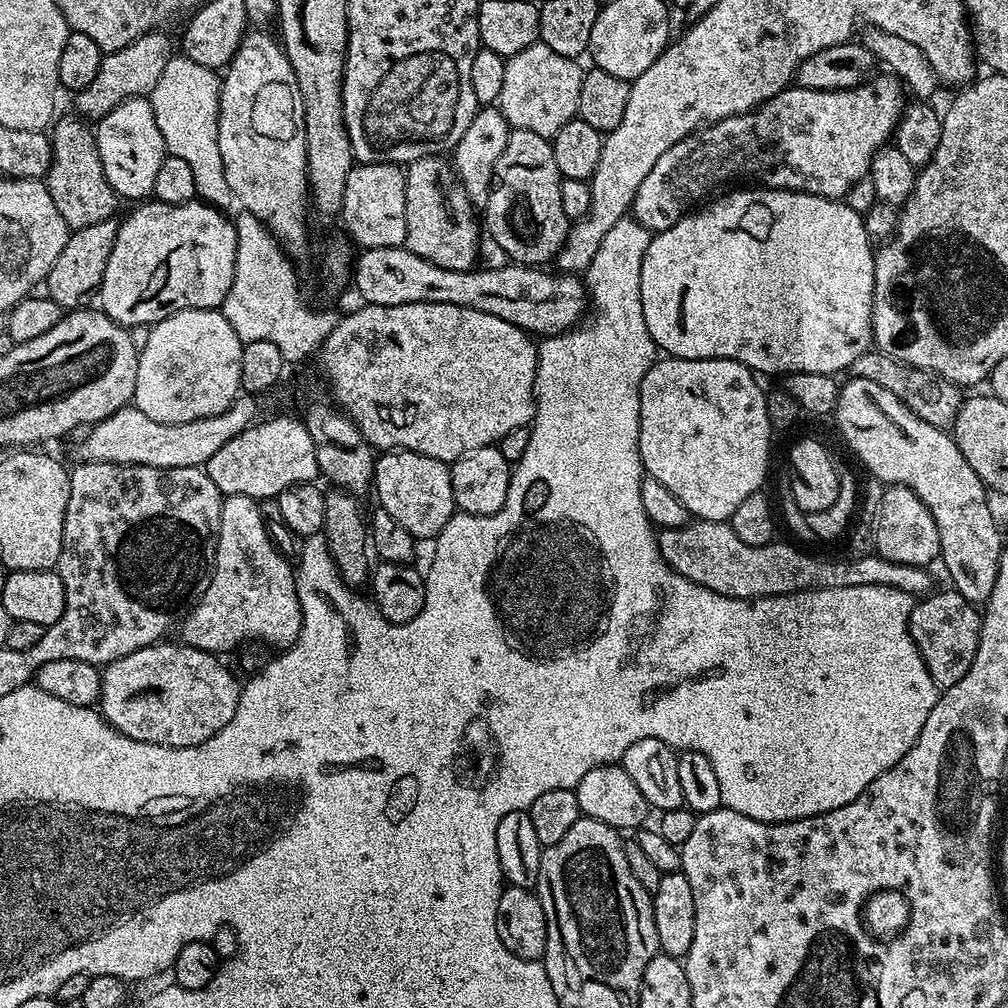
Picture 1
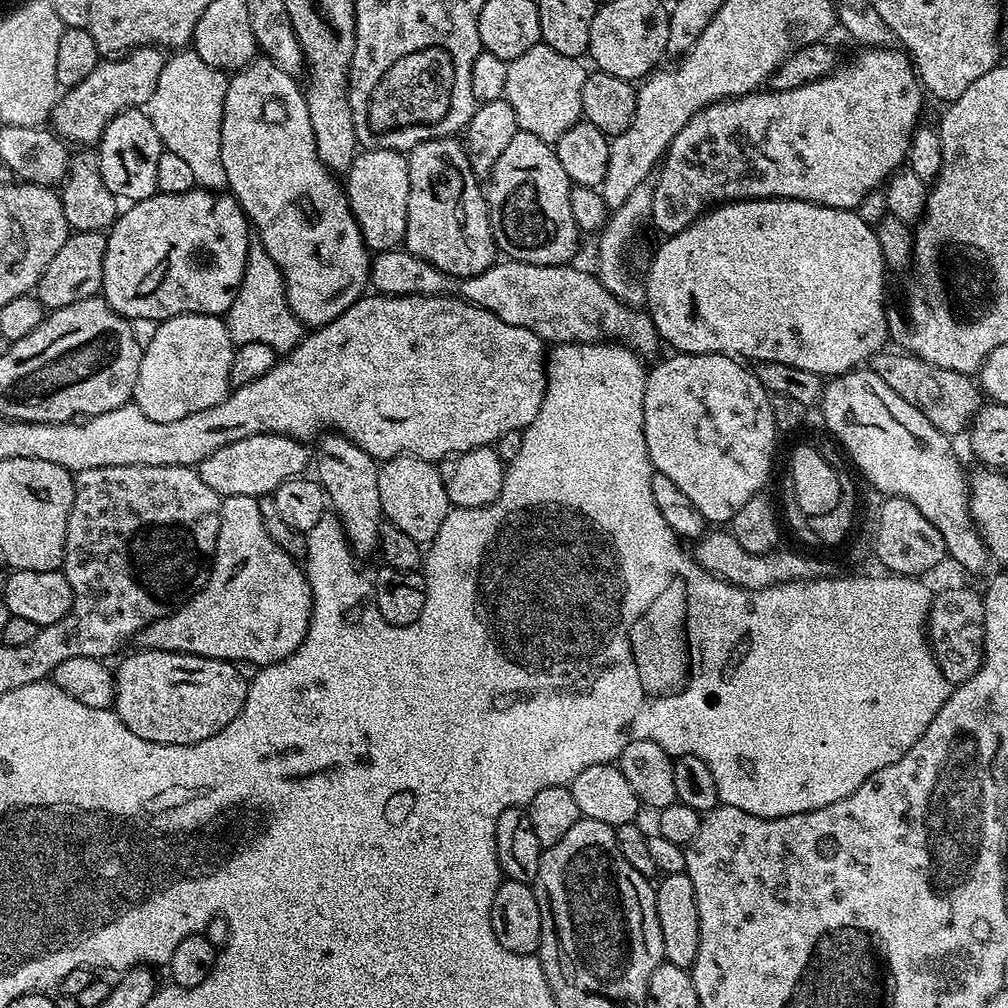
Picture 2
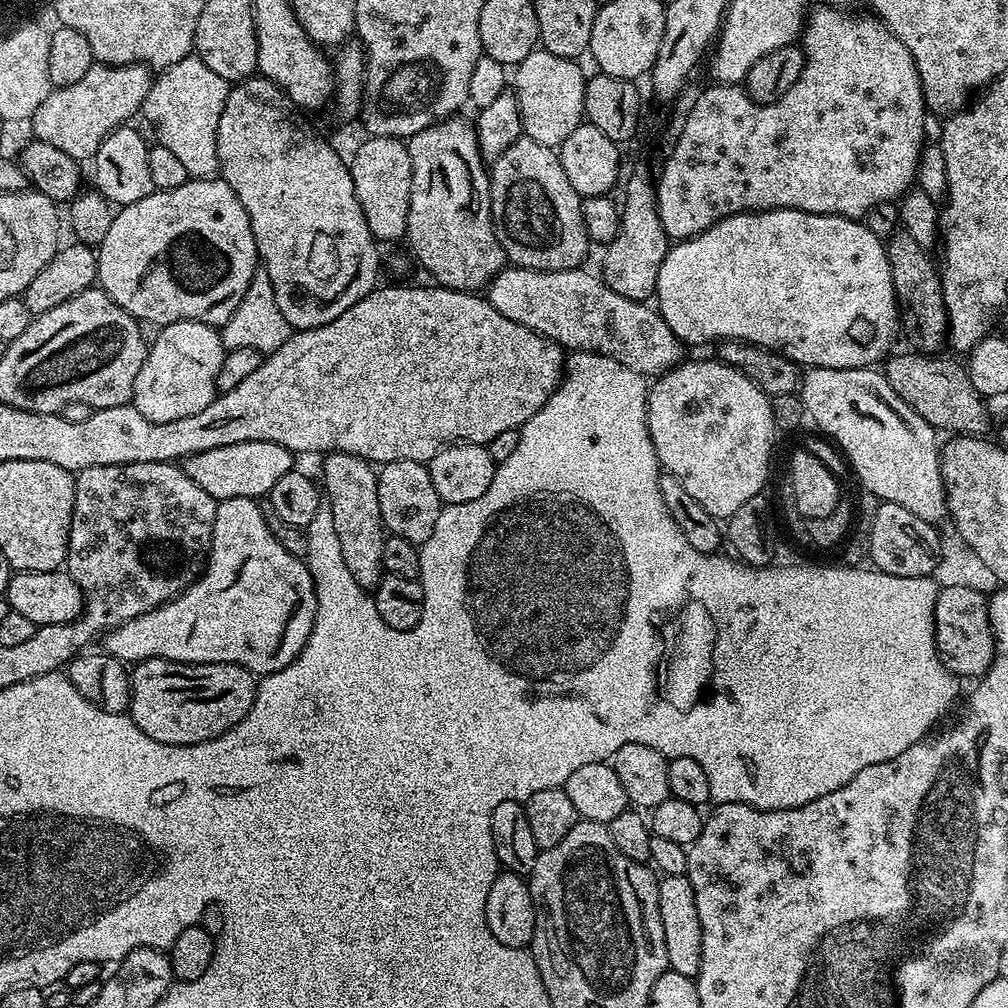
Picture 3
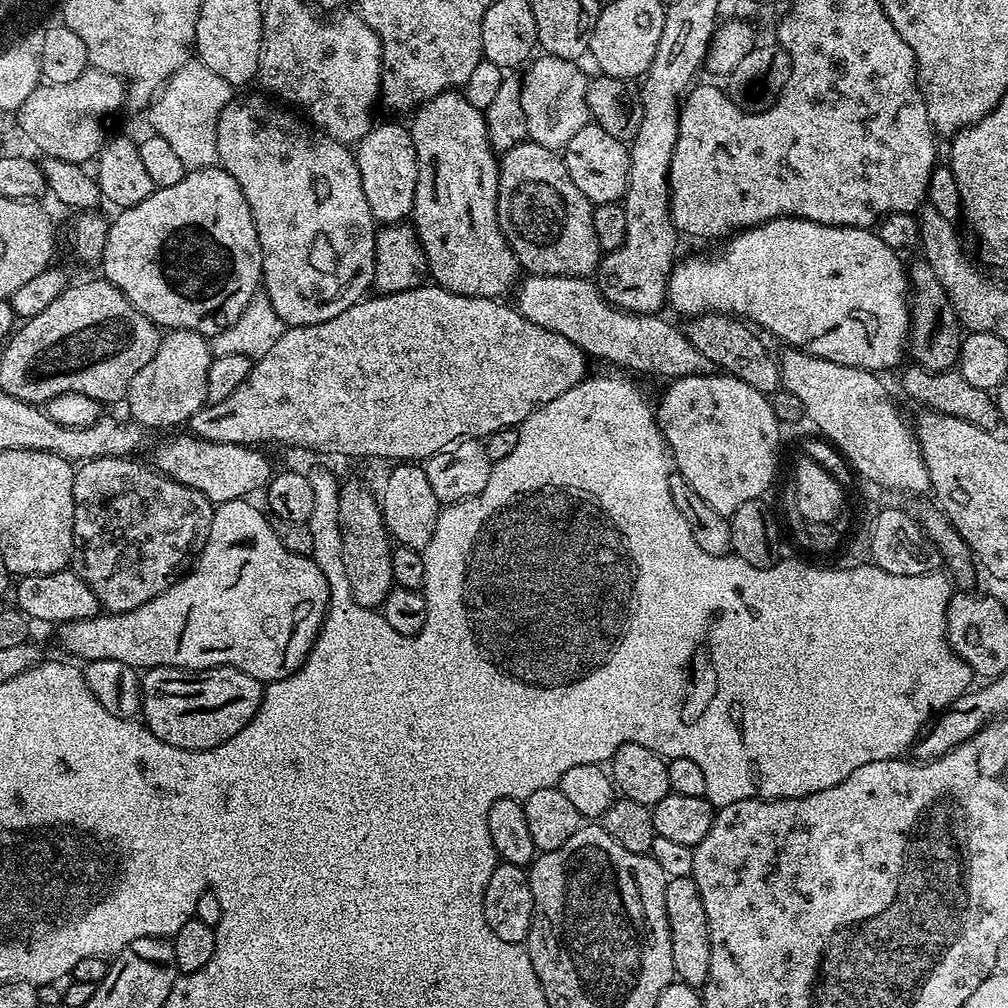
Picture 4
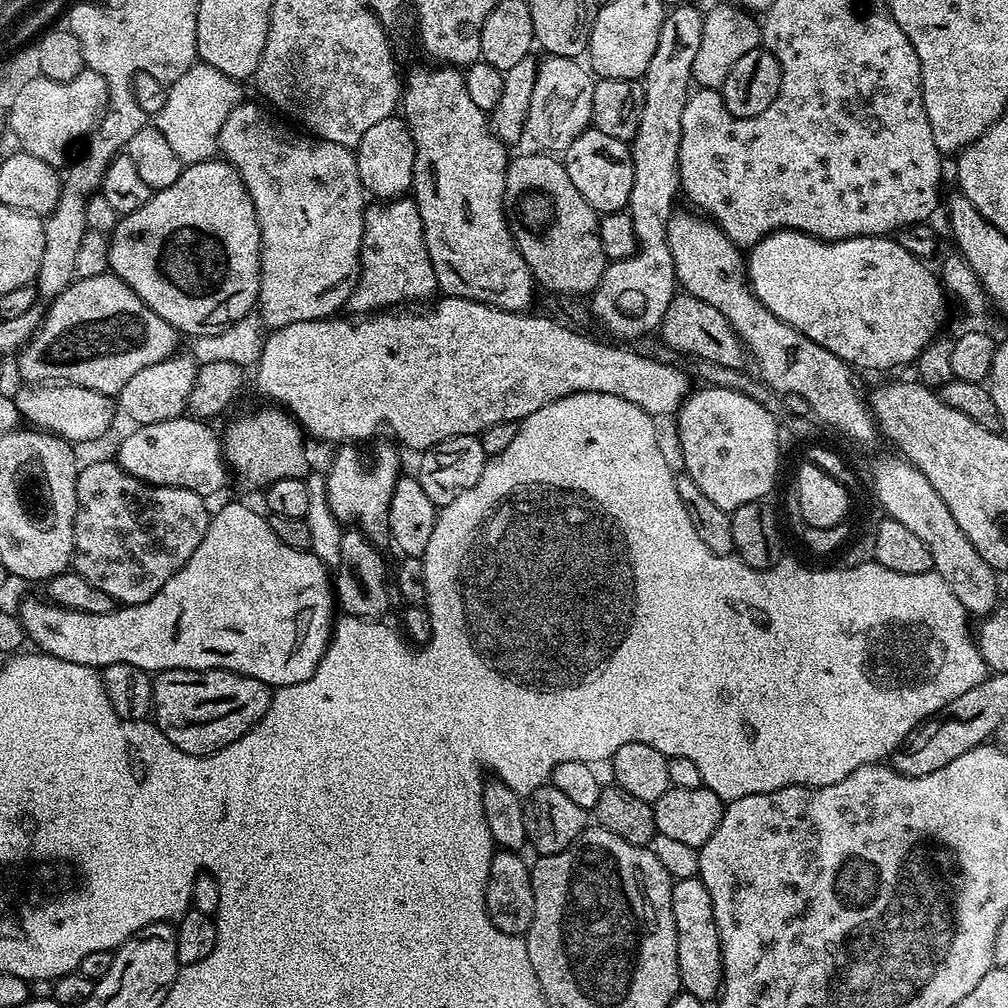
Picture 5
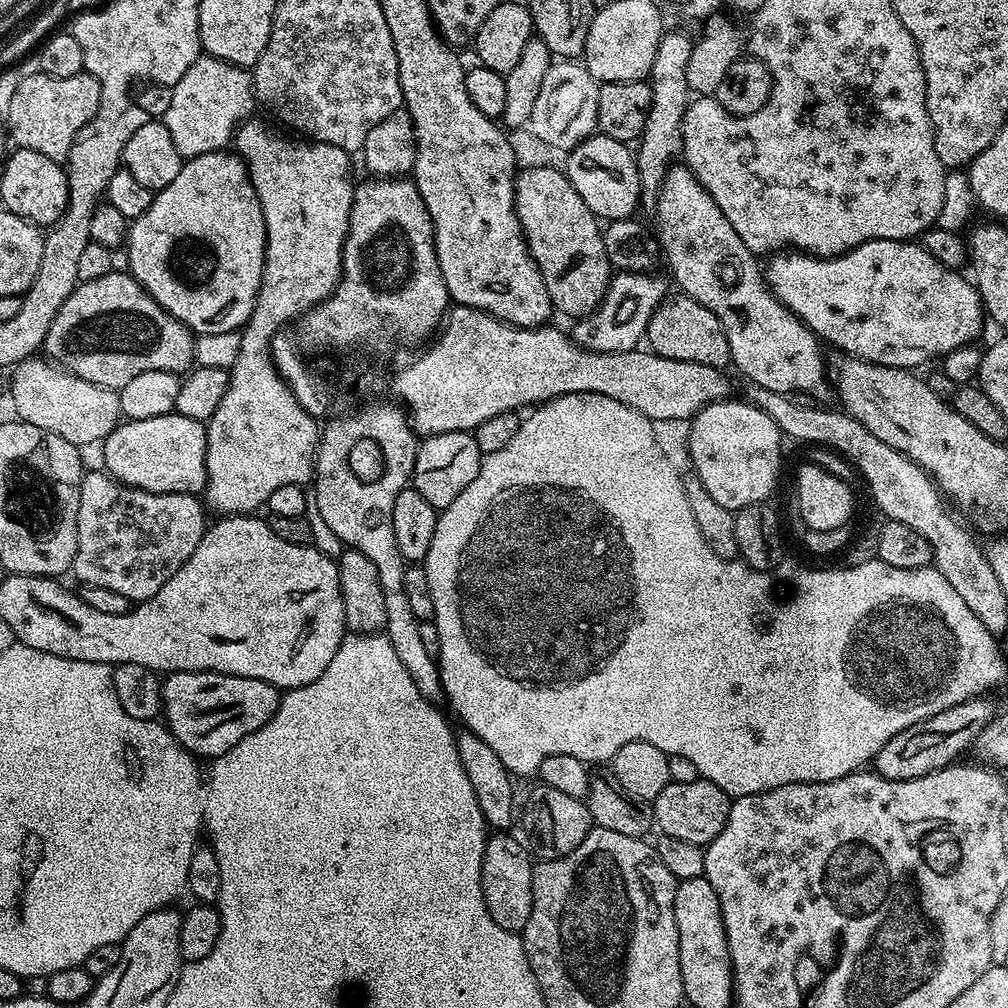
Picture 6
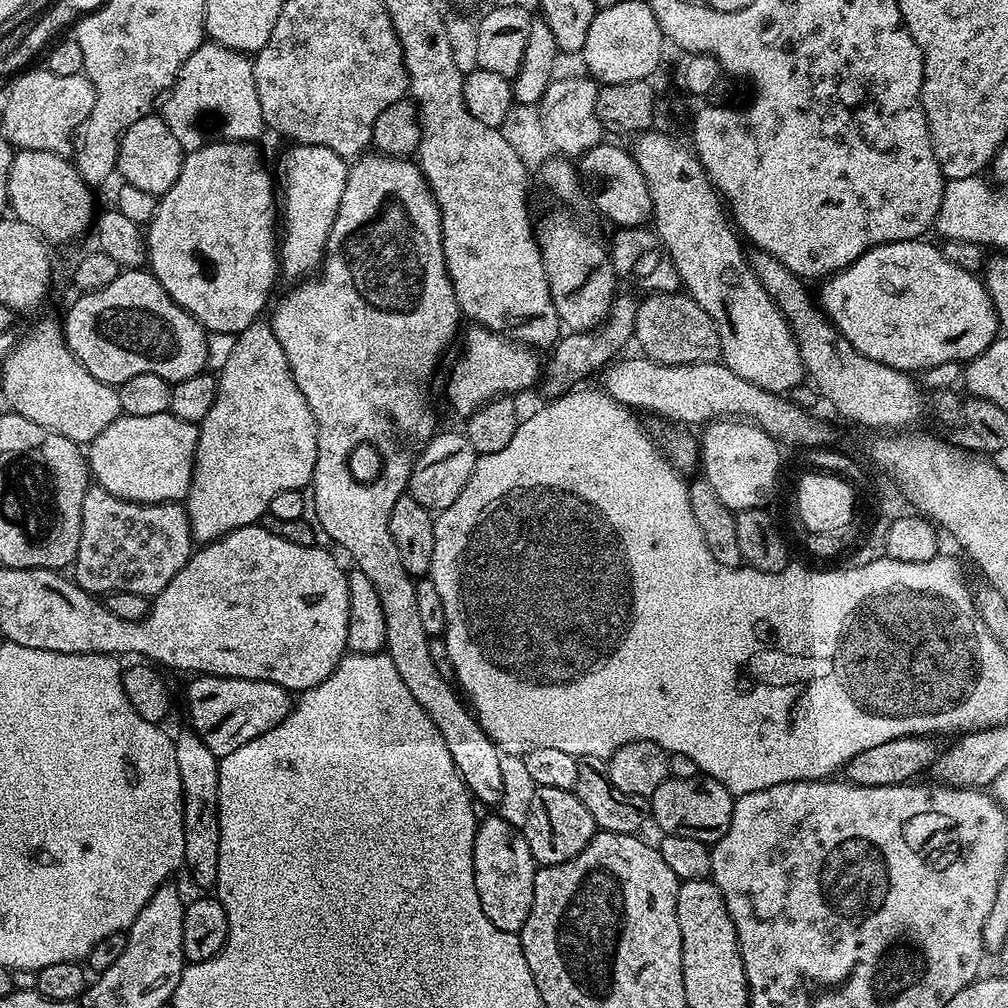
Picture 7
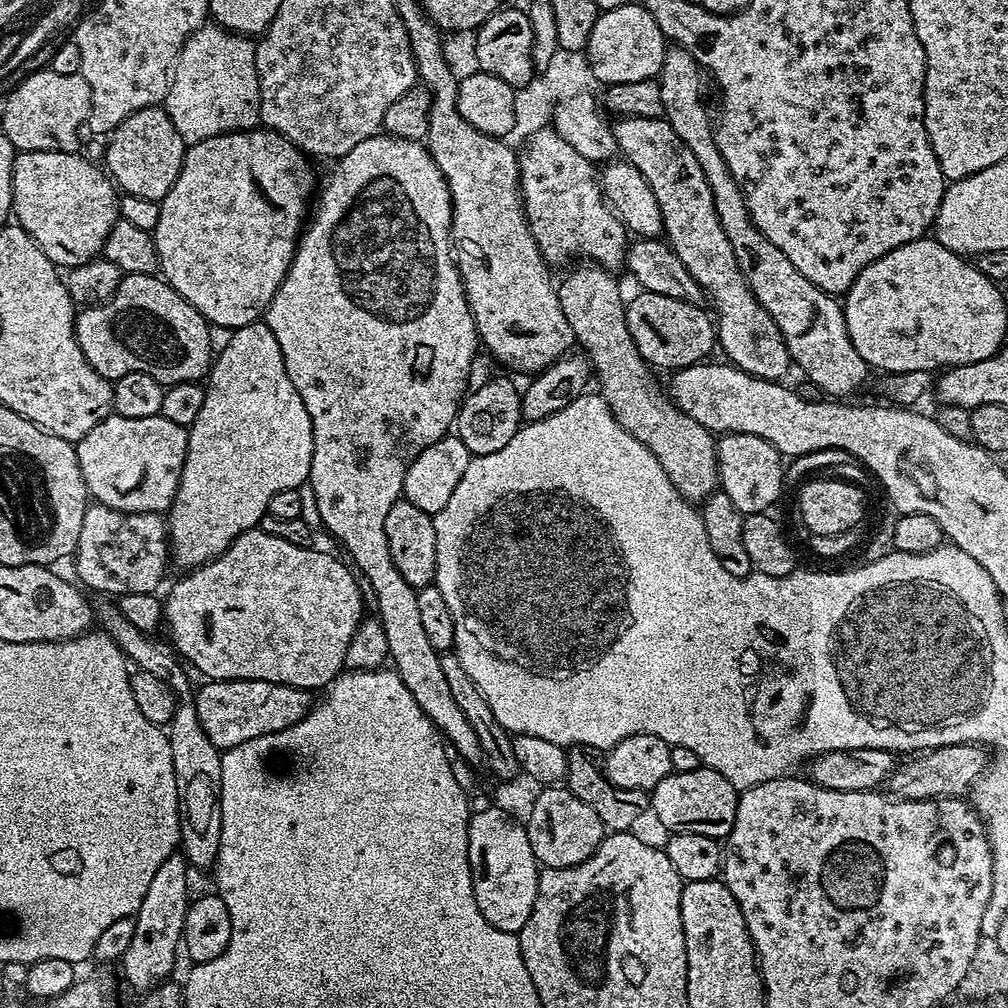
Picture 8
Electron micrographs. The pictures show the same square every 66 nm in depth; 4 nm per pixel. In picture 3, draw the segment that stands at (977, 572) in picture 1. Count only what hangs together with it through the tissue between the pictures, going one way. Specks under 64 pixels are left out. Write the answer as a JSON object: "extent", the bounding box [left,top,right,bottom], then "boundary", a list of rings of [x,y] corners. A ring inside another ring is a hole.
{"extent":[798,366,948,525],"boundary":[[[872,366],[866,368],[810,368],[803,373],[798,395],[804,402],[804,411],[807,419],[811,421],[811,423],[813,420],[813,422],[821,428],[819,431],[843,453],[849,469],[851,469],[854,474],[856,471],[856,476],[860,479],[861,486],[864,487],[870,495],[877,496],[877,501],[885,504],[906,506],[906,510],[910,510],[910,514],[918,514],[918,518],[922,518],[926,522],[930,522],[934,525],[939,525],[941,521],[945,519],[948,510],[948,494],[944,489],[944,479],[942,478],[942,470],[940,469],[942,444],[941,441],[936,441],[936,436],[938,437],[937,429],[931,428],[926,422],[926,418],[922,418],[922,414],[918,414],[909,404],[902,402],[902,398],[898,398],[898,394],[894,394],[890,382],[886,382],[883,371],[877,370]]]}

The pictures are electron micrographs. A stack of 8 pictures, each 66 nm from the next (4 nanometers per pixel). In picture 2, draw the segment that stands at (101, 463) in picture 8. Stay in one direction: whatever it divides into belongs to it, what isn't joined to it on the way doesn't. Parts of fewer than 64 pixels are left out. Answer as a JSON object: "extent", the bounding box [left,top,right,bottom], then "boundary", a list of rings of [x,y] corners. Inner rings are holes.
{"extent":[198,432,310,498],"boundary":[[[263,432],[254,434],[250,438],[242,438],[238,442],[230,442],[230,446],[222,446],[222,450],[214,450],[210,458],[206,458],[199,466],[198,471],[202,482],[210,486],[210,490],[217,492],[221,498],[226,496],[255,496],[257,498],[269,495],[275,492],[282,482],[292,480],[305,471],[304,467],[309,467],[310,452],[308,452],[301,441],[290,438],[289,436],[280,436],[277,432]]]}

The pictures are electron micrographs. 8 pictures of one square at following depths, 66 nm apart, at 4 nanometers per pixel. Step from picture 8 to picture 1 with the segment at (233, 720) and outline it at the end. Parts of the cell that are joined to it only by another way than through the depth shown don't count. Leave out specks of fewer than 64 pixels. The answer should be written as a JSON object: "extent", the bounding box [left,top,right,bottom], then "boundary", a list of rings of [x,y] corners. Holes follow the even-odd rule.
{"extent":[98,642,242,748],"boundary":[[[183,642],[168,643],[151,644],[142,650],[134,650],[134,654],[126,654],[126,658],[103,665],[98,711],[109,724],[138,742],[150,742],[167,748],[198,746],[206,742],[206,738],[218,734],[218,730],[234,718],[242,684],[220,661],[223,659],[219,655],[191,648]]]}

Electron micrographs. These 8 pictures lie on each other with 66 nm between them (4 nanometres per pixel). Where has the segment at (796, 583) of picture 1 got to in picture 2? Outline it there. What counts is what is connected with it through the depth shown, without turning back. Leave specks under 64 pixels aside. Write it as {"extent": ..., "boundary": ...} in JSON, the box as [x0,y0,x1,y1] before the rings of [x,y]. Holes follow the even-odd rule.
{"extent":[694,530,830,588],"boundary":[[[728,530],[705,531],[704,535],[695,541],[694,555],[697,562],[710,574],[720,577],[727,584],[736,584],[739,588],[769,588],[795,580],[819,580],[830,572],[827,559],[815,560],[814,557],[803,556],[800,552],[777,550],[766,554],[750,554],[750,550],[738,546],[738,542]]]}

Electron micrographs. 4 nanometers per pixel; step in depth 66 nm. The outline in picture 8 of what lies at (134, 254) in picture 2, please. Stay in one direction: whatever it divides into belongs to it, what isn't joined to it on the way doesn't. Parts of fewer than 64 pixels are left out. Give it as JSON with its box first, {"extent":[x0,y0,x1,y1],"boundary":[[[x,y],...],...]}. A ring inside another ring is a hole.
{"extent":[154,126,312,330],"boundary":[[[257,126],[246,132],[218,134],[214,138],[206,138],[202,142],[191,145],[185,151],[182,170],[174,186],[160,201],[158,226],[154,233],[156,258],[159,275],[167,280],[170,287],[178,290],[178,294],[182,294],[182,298],[186,298],[186,302],[190,302],[194,310],[198,310],[198,314],[205,316],[209,324],[226,326],[235,330],[247,324],[257,323],[270,306],[270,298],[274,298],[278,286],[282,286],[288,267],[292,265],[292,259],[296,257],[296,246],[306,224],[304,211],[307,210],[308,199],[312,196],[312,168],[308,163],[310,163],[309,157],[299,148],[294,147],[286,137],[270,132],[263,126]]]}

